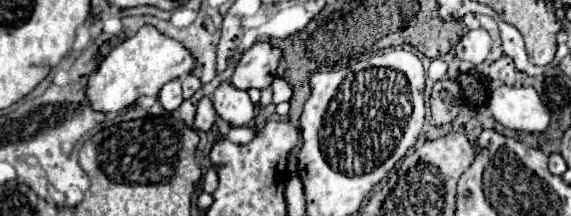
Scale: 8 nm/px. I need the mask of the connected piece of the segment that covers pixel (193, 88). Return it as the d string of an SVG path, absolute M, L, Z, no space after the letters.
M184 75L182 77L182 91L184 91L184 99L190 99L198 89L202 87L200 79L196 75Z

